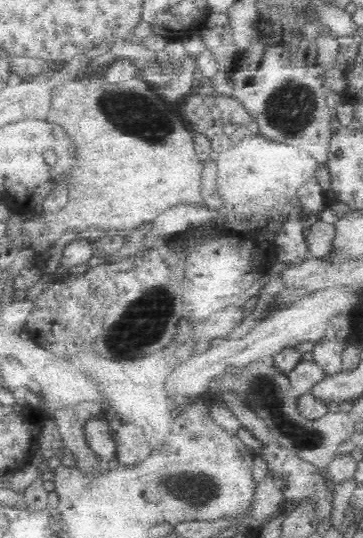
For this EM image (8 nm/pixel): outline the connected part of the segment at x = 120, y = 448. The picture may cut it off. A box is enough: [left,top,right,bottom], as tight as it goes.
[113,423,153,466]

